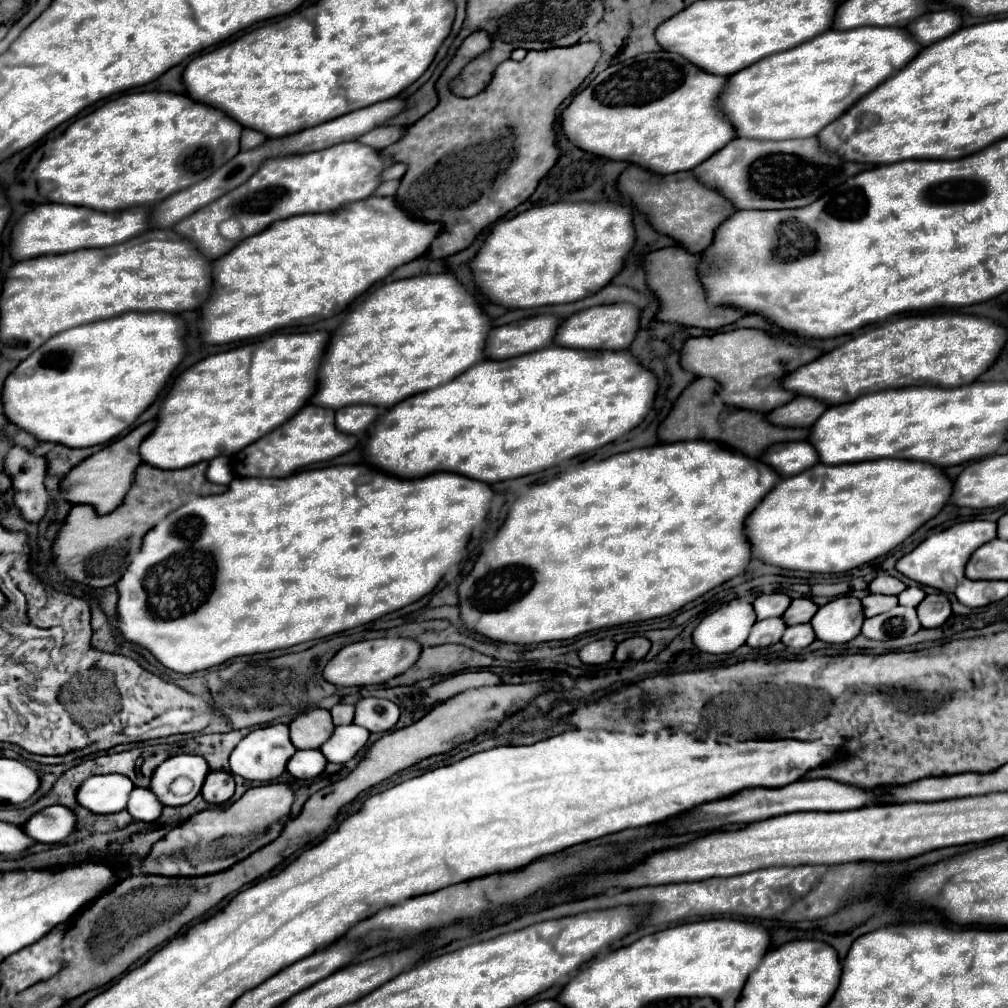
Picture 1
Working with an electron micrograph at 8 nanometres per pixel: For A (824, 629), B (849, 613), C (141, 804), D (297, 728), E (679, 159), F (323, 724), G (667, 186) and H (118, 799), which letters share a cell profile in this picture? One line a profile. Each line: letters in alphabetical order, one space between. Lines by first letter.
A B
C
D F
E
G
H

